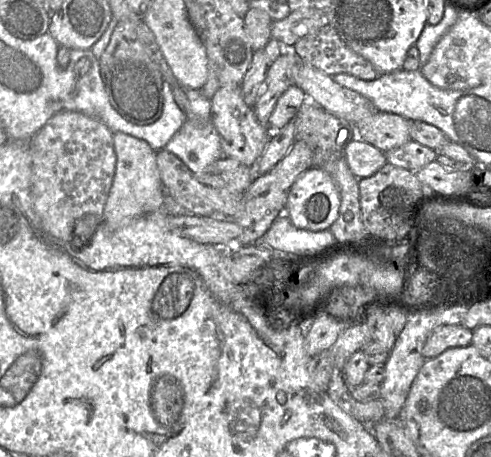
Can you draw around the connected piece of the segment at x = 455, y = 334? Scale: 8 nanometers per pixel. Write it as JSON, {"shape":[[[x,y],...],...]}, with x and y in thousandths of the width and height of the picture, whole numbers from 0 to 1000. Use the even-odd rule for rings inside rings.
{"shape":[[[904,709],[876,729],[859,764],[859,777],[866,788],[880,786],[914,761],[957,753],[961,753],[961,722],[941,709]]]}

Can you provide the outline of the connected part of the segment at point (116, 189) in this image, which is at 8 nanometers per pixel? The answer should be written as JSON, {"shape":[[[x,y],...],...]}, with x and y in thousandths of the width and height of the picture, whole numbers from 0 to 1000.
{"shape":[[[236,289],[230,293],[236,368],[230,398],[212,451],[210,490],[222,503],[240,503],[273,479],[324,460],[338,420],[318,357],[318,330],[299,311]]]}

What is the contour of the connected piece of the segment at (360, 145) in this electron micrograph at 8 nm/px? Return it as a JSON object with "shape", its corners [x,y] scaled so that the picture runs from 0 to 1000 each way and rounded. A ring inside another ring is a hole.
{"shape":[[[719,306],[703,322],[711,370],[729,392],[768,379],[786,357],[782,333],[737,306]]]}

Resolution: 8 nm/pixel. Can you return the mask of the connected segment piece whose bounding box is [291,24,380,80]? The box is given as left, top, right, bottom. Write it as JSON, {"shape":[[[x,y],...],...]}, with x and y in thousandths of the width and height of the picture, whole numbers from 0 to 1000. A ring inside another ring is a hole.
{"shape":[[[672,53],[611,83],[593,112],[613,133],[670,166],[703,160],[762,175],[774,164],[754,136],[697,92]]]}

